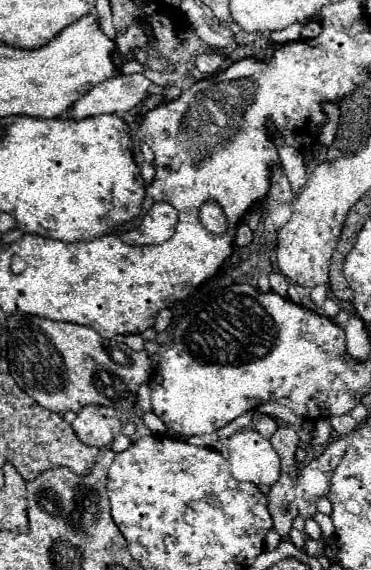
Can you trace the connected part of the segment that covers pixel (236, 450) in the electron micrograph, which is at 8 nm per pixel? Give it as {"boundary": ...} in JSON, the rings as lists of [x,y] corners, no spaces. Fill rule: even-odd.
{"boundary":[[[242,429],[228,441],[228,465],[236,481],[274,485],[280,475],[280,457],[256,429]]]}

